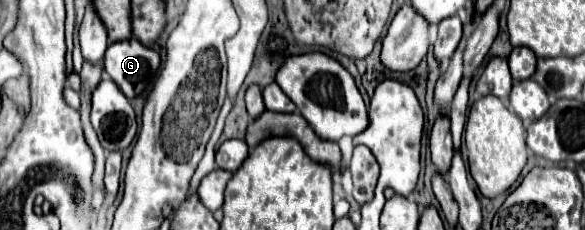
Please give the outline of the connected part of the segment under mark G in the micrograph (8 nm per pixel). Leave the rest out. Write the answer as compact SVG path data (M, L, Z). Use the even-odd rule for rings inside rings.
M137 39L111 43L105 55L105 71L129 99L139 97L143 85L151 85L157 77L159 63L159 53Z

